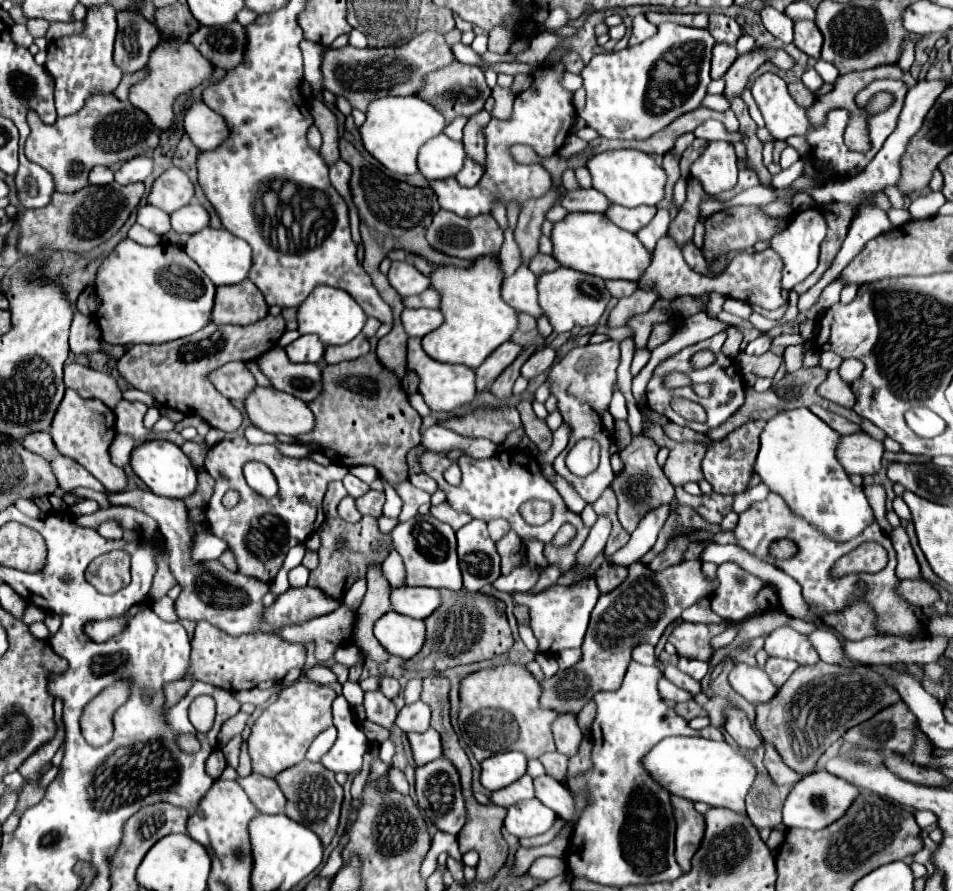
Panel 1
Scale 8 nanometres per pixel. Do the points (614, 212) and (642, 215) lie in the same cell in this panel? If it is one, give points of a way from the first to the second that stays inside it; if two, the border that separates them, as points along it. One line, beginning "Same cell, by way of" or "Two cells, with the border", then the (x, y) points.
Same cell, by way of (628, 213)

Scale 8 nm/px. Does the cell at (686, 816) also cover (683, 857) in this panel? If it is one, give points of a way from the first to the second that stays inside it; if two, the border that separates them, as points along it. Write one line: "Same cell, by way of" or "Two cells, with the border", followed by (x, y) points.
Same cell, by way of (685, 836)

